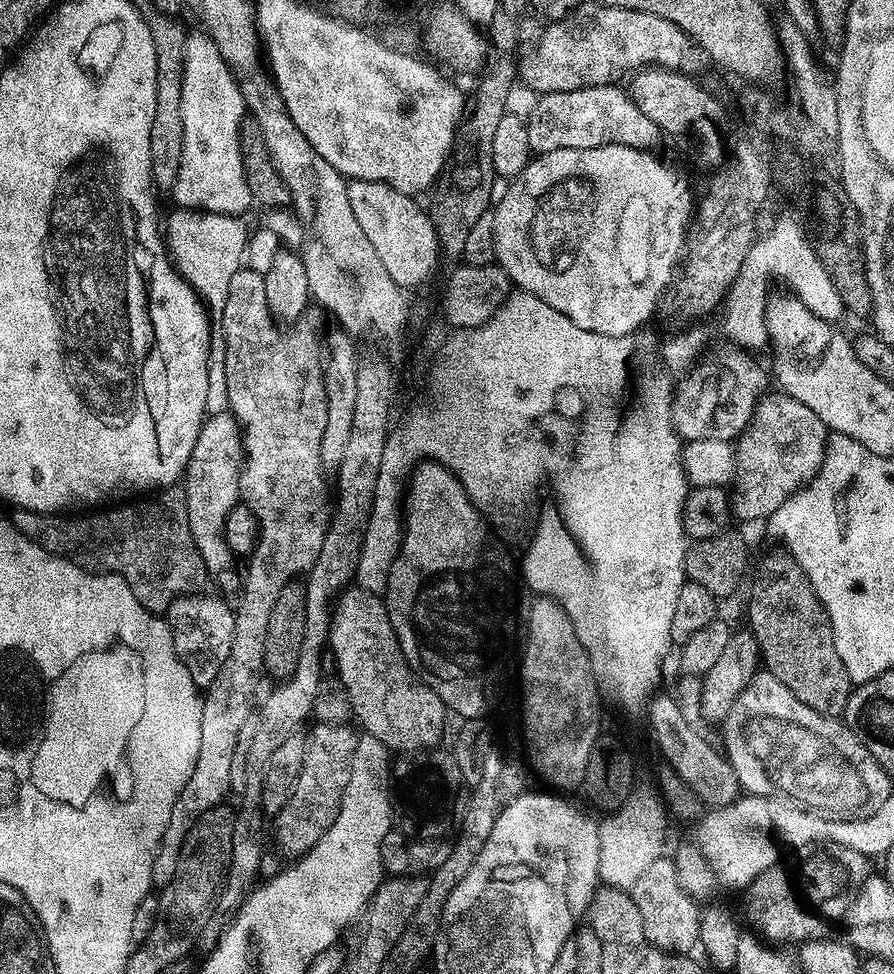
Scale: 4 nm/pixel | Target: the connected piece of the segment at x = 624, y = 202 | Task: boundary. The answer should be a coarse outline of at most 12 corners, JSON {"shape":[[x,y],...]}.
{"shape":[[621,144],[550,150],[495,201],[495,263],[574,326],[639,332],[694,220]]}

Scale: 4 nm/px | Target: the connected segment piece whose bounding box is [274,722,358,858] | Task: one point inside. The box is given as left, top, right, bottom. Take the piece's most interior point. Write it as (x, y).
(315, 800)

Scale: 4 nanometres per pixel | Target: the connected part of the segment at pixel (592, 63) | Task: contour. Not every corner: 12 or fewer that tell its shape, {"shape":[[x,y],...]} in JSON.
{"shape":[[581,2],[522,68],[536,94],[649,66],[700,74],[703,48],[658,14]]}

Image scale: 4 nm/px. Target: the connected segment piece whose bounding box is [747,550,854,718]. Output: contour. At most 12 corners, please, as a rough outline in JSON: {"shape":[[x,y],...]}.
{"shape":[[787,551],[761,562],[747,627],[798,702],[843,717],[854,685]]}

